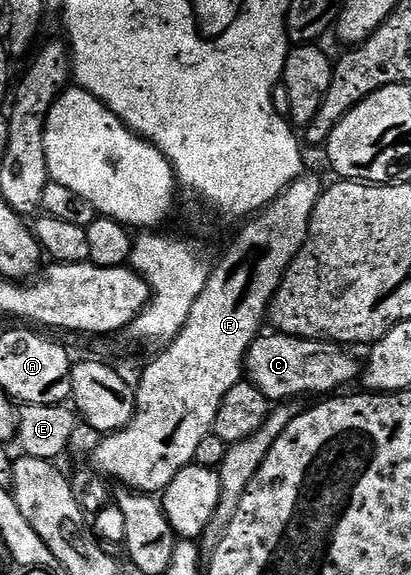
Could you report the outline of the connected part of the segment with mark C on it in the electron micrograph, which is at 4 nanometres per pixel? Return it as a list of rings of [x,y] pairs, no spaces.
[[[271,335],[257,336],[244,359],[247,379],[270,402],[292,402],[288,400],[296,400],[299,396],[324,398],[339,393],[336,392],[339,388],[361,375],[361,361],[356,361],[347,347],[326,340]]]

